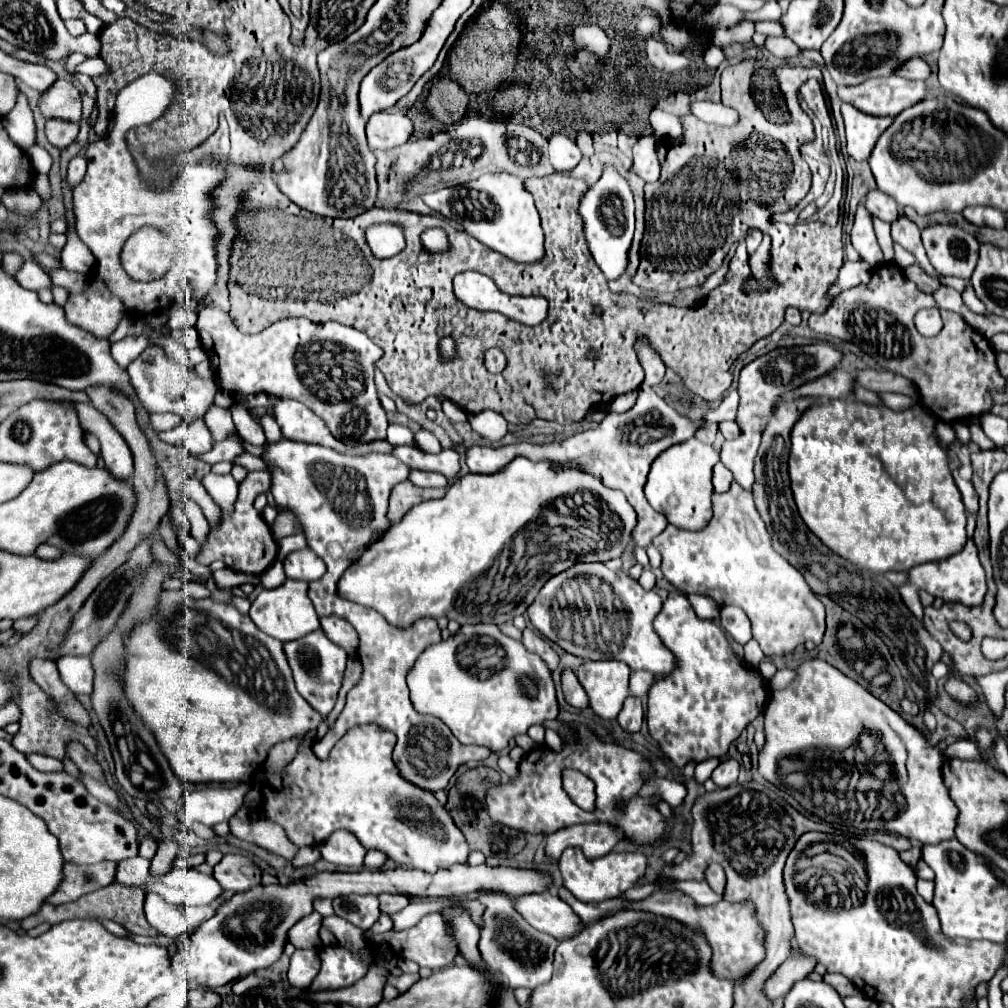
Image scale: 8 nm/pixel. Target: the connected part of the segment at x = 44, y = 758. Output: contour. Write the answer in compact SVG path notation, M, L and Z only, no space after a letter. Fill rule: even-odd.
M28 755L28 761L32 763L32 767L36 767L36 769L40 769L40 771L48 771L48 773L52 773L52 771L62 771L62 769L64 769L58 759L52 759L52 757L48 757L48 755Z

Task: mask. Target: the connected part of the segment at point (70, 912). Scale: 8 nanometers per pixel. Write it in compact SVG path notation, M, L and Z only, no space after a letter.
M110 883L108 887L104 889L98 889L98 891L92 891L88 895L82 895L78 901L72 901L72 903L64 903L64 905L52 905L52 903L44 903L40 907L38 913L30 915L28 919L22 921L22 929L32 929L36 927L38 923L50 923L50 925L56 925L60 921L66 921L66 919L88 919L88 917L100 917L100 919L112 919L116 923L120 923L124 929L132 931L132 933L138 933L138 935L160 935L156 931L152 931L152 927L148 925L146 917L144 917L144 911L142 911L142 905L144 905L144 891L140 887L124 887L120 883Z

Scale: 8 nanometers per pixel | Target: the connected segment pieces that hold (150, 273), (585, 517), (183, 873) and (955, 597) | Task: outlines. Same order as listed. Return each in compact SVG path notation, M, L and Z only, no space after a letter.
M142 227L122 249L122 265L132 279L160 279L174 261L174 243L156 227Z
M518 457L512 463L508 463L508 467L504 467L498 473L492 473L492 475L468 473L468 475L460 477L458 481L454 481L442 499L424 501L424 503L412 507L400 523L392 525L380 541L370 545L368 551L356 563L352 563L352 567L348 567L348 571L342 575L340 583L338 583L338 591L342 597L346 597L358 605L366 605L370 609L376 609L378 613L382 613L388 619L388 623L392 623L396 627L410 627L416 619L422 619L422 617L438 619L442 615L446 615L448 619L456 619L460 625L466 625L466 623L500 625L500 623L512 621L516 615L526 613L526 609L530 607L530 603L534 601L538 591L544 587L544 583L550 577L576 565L576 559L578 559L578 563L606 563L610 559L622 557L622 553L626 551L626 547L632 541L634 527L636 527L636 511L626 501L626 495L622 491L604 487L600 477L582 471L580 467L572 467L572 465L564 465L564 463L530 461L526 457Z
M170 869L164 875L162 895L174 905L208 905L222 895L222 887L196 869Z
M972 537L966 541L966 545L962 547L960 553L956 553L940 563L924 563L924 565L908 571L908 581L898 591L904 599L904 603L908 605L908 609L921 622L923 620L923 605L920 601L920 595L918 595L920 591L928 591L930 595L940 597L944 601L960 601L964 605L978 605L980 601L984 601L984 595L988 591L986 573L978 561L978 549L976 549Z

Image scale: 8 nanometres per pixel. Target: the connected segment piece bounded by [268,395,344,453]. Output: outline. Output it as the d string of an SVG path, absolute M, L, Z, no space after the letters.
M268 395L268 399L272 401L272 407L274 407L272 415L280 425L284 439L316 443L344 453L344 443L332 437L326 423L312 409L308 409L306 405L294 399L280 399L274 395Z

